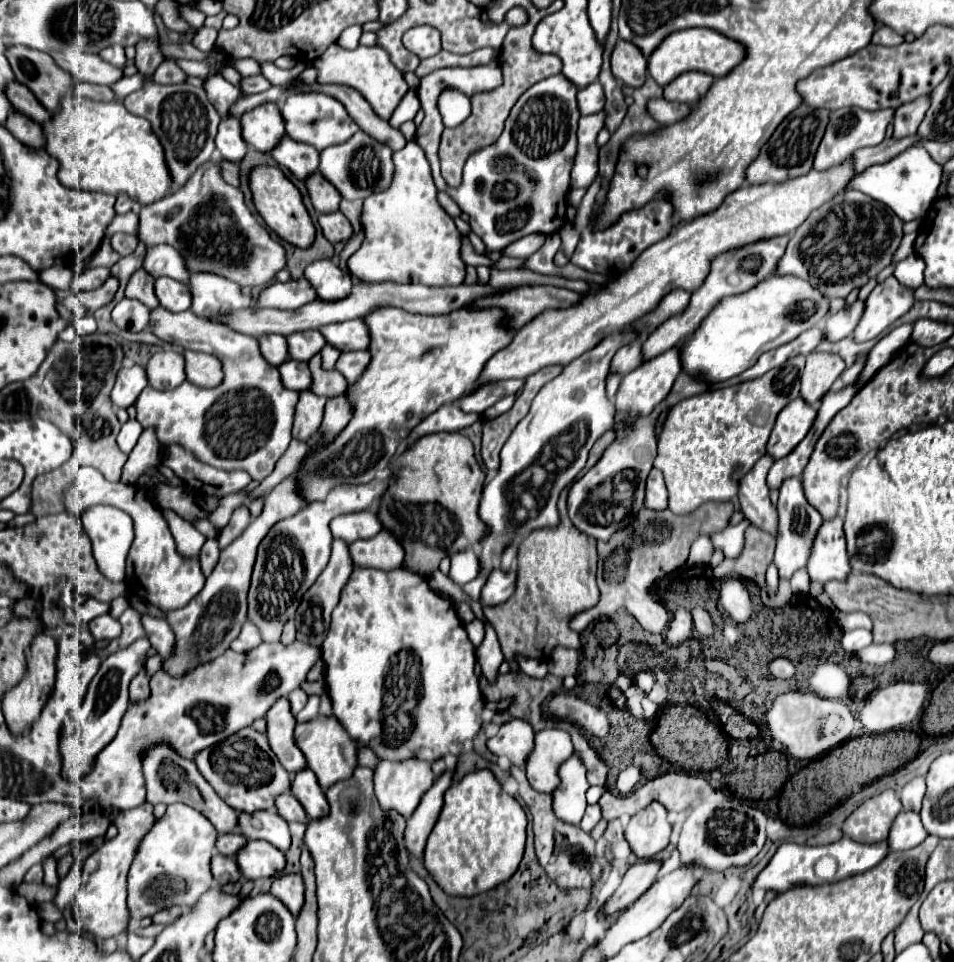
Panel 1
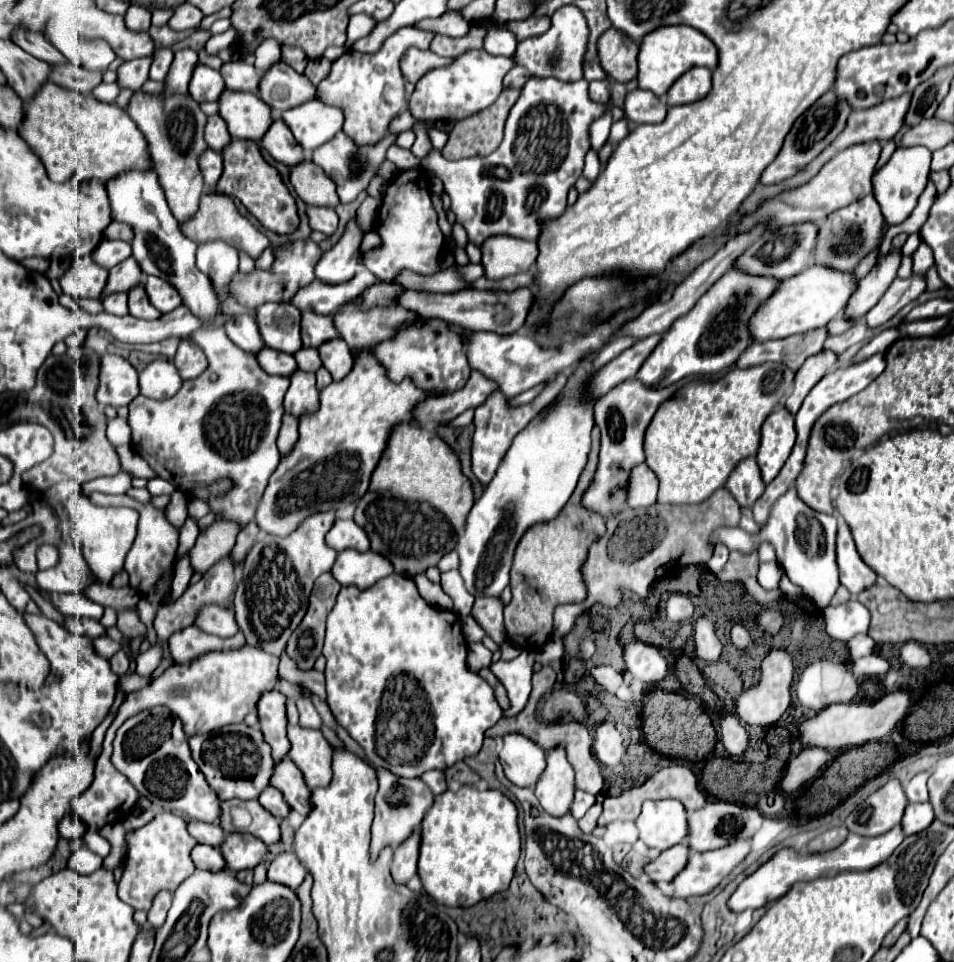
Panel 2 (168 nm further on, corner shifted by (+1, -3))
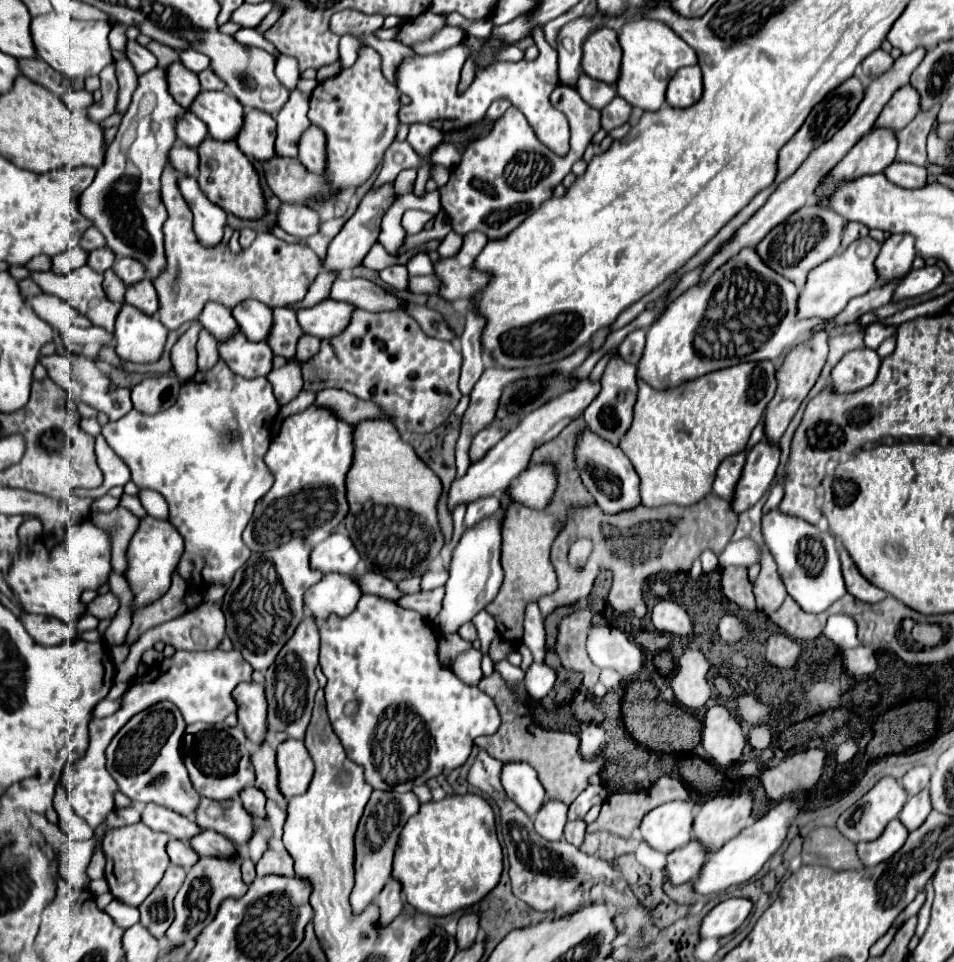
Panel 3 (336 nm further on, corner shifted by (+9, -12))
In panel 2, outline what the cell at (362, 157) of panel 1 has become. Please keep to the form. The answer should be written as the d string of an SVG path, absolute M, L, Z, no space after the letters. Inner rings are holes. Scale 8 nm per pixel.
M339 131L329 143L323 143L313 151L313 161L335 181L337 193L341 203L351 203L357 199L361 191L367 189L371 177L375 175L375 169L381 161L385 161L385 151L395 143L397 135L387 135L383 141L379 141L375 147L357 147L343 131Z

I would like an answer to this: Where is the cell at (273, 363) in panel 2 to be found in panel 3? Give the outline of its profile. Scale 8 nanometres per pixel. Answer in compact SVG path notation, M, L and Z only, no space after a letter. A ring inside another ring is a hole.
M241 332L225 344L219 344L219 356L225 358L233 372L245 378L267 376L273 370L273 352L269 344L249 342Z

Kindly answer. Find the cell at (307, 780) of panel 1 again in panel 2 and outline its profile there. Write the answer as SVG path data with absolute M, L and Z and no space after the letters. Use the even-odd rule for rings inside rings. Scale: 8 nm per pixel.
M289 757L275 763L271 785L283 793L283 797L295 811L307 815L307 811L311 809L311 791L305 785L299 767Z

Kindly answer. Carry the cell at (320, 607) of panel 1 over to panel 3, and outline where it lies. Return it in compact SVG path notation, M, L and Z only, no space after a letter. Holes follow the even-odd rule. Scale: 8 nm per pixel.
M307 616L295 630L295 636L283 646L283 650L277 656L277 662L273 668L265 672L265 692L269 700L269 730L285 730L291 738L303 740L311 710L313 710L313 696L317 686L315 668L317 668L317 654L319 654L319 632L317 632L317 620L315 616Z

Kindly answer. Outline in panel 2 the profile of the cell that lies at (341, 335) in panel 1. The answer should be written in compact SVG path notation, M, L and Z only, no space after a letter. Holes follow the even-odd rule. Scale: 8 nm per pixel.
M309 311L301 313L301 341L303 347L319 347L329 339L337 339L339 333L329 315L313 315Z

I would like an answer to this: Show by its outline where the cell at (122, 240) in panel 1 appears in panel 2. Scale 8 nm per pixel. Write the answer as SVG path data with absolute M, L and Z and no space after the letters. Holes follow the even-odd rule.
M103 239L95 247L95 251L91 255L93 255L93 259L99 265L111 269L111 267L115 267L117 263L121 263L123 259L127 259L131 255L131 245L127 241L109 241L109 239Z

